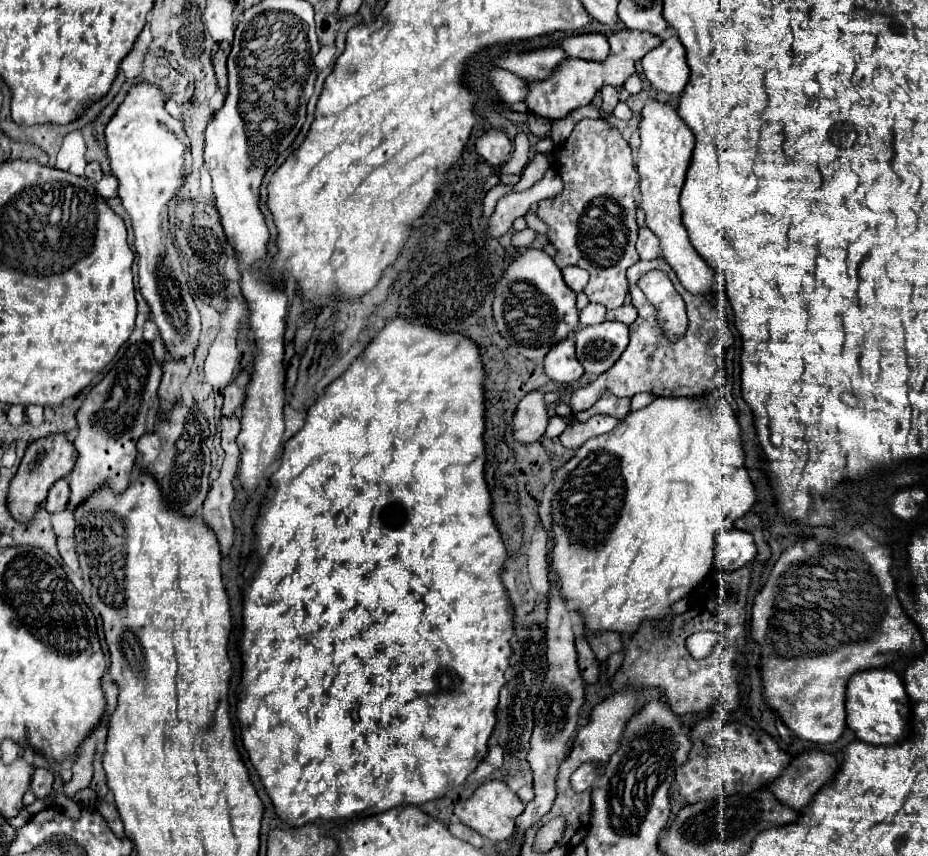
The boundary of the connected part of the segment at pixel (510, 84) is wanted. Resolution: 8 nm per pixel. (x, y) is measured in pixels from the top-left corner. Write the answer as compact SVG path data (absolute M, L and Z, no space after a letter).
M492 66L488 70L488 80L490 80L490 86L500 94L500 98L506 102L506 104L514 104L514 102L522 102L528 94L528 88L526 88L526 82L522 78L518 78L516 74L508 72L508 70L502 70L502 68L496 68Z

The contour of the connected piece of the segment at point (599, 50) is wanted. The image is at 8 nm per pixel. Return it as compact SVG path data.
M596 32L596 34L576 34L576 36L566 36L562 42L560 42L562 50L572 56L572 58L582 58L582 60L596 60L596 62L602 62L608 52L610 52L610 46L608 46L608 40L602 32Z

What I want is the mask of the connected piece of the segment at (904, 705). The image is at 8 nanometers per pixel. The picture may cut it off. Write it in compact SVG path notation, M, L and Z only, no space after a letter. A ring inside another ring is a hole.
M874 668L854 674L846 686L846 712L848 726L860 740L868 744L896 744L908 736L910 700L900 676L894 670Z

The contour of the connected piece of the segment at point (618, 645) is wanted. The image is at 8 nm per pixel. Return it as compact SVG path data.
M604 632L604 634L598 634L596 638L590 638L588 640L590 648L594 650L596 658L600 662L606 664L606 660L610 658L610 654L614 652L624 652L624 644L622 644L622 638L618 634L610 634L610 632Z

